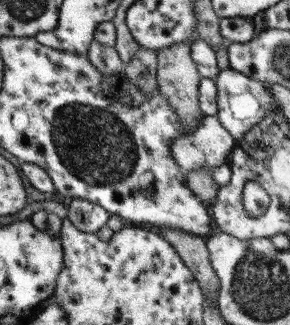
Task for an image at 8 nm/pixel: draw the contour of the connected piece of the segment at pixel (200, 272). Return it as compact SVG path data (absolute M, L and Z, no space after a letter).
M160 226L165 238L181 256L185 266L193 272L201 286L204 297L218 305L219 276L211 265L208 247L203 237L186 232L183 229Z

